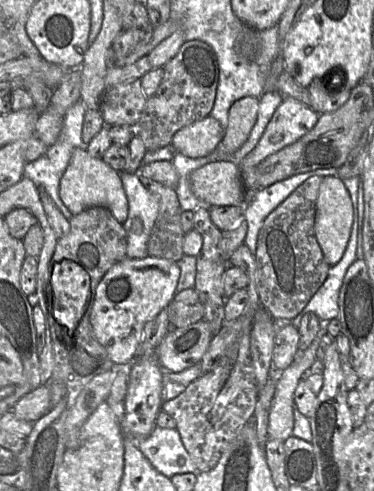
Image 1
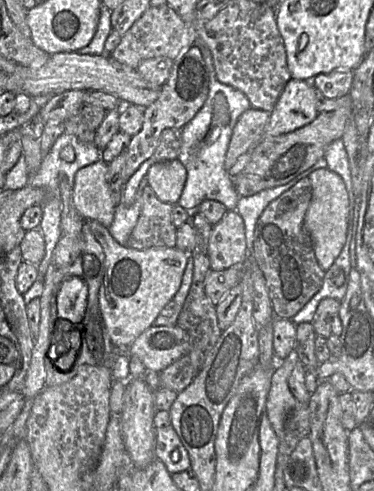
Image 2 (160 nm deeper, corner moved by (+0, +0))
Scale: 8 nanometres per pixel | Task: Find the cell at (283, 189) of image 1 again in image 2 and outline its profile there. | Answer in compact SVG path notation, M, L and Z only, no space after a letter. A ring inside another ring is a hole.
M196 42L196 45L200 48L205 61L210 84L205 103L196 115L182 128L182 145L178 159L186 168L187 179L177 203L189 212L190 217L195 211L198 211L198 206L204 200L216 200L223 203L228 211L236 210L245 224L246 246L249 255L253 247L257 221L265 208L301 179L308 178L317 169L327 168L328 164L326 159L322 157L315 165L285 185L265 189L252 196L240 197L235 190L233 178L224 167L224 162L233 128L240 115L250 108L251 104L243 92L232 86L223 84L217 79L211 51L201 42Z

